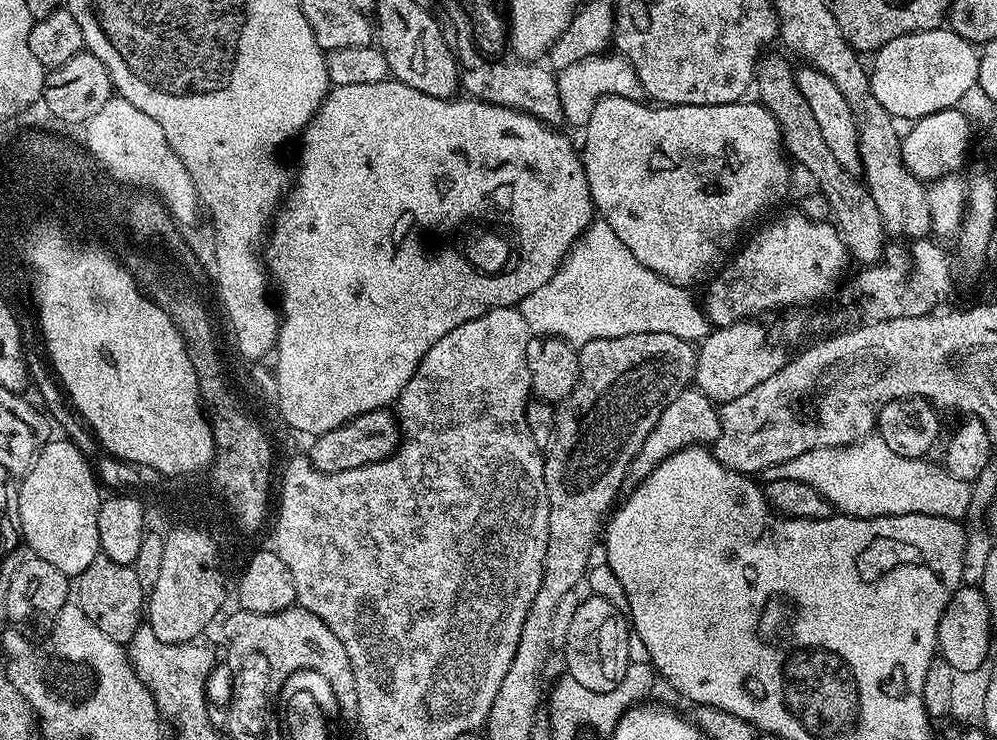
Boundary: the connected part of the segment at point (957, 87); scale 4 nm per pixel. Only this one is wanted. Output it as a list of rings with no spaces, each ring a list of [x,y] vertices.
[[[947,26],[911,32],[886,42],[874,54],[870,79],[874,98],[897,121],[915,122],[923,116],[955,108],[960,99],[976,88],[980,54],[977,45]]]

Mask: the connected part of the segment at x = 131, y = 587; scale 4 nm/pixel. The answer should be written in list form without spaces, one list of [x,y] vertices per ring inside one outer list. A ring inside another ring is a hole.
[[[102,554],[86,566],[86,570],[75,581],[75,603],[106,634],[106,638],[114,638],[114,642],[127,645],[139,630],[146,616],[146,589],[138,582],[138,574],[130,564],[119,564]]]

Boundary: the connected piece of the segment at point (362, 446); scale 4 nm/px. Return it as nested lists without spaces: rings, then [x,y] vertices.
[[[383,408],[363,412],[334,430],[319,433],[308,450],[309,460],[319,472],[338,473],[392,456],[402,442],[402,431],[400,432],[395,418],[388,411],[390,410]]]

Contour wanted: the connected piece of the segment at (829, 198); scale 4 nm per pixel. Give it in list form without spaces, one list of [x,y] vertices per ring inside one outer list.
[[[765,55],[756,65],[754,92],[760,95],[757,96],[759,103],[768,108],[770,114],[774,114],[787,155],[796,164],[806,166],[806,170],[812,172],[815,187],[824,195],[826,202],[830,202],[831,219],[840,229],[851,259],[855,263],[857,260],[860,266],[880,263],[886,247],[882,214],[878,214],[878,206],[874,206],[874,198],[868,193],[867,184],[845,170],[842,162],[834,158],[829,137],[818,127],[814,113],[810,111],[810,102],[806,102],[802,90],[798,88],[793,65],[788,65],[780,56]]]

